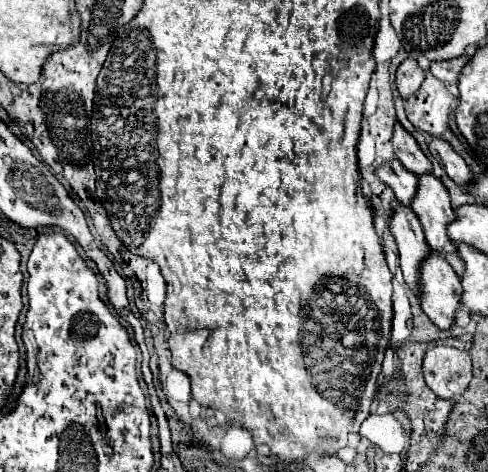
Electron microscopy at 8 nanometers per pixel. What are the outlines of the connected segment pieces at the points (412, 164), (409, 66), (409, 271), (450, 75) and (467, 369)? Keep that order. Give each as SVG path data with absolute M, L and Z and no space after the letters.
M396 121L396 125L394 125L392 143L394 143L394 155L400 159L400 163L402 163L408 171L412 171L414 175L432 171L430 159L422 153L422 149L418 147L416 139L414 139L398 121Z
M406 59L396 71L396 87L402 95L402 99L408 99L412 93L416 93L426 79L426 71L416 63L416 59Z
M394 201L392 217L390 217L390 231L398 245L398 257L400 257L404 281L416 293L420 289L418 287L418 265L422 263L430 247L426 245L418 217L408 205L400 205L398 201Z
M460 55L456 59L444 59L444 61L432 61L430 63L430 73L444 81L444 83L458 83L458 75L462 67L468 63L466 55Z
M432 347L424 357L426 385L444 399L460 397L472 379L472 359L466 351L454 347Z

